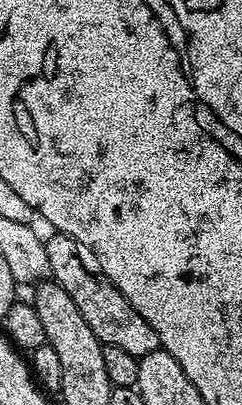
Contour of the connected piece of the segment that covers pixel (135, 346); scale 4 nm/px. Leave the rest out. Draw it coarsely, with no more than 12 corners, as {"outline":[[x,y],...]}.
{"outline":[[55,233],[50,278],[104,347],[160,350],[153,325],[105,277],[93,249]]}

